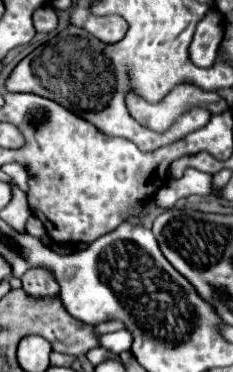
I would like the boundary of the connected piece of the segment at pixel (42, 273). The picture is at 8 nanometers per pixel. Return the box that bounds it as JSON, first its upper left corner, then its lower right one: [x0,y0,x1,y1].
[21,268,59,298]

